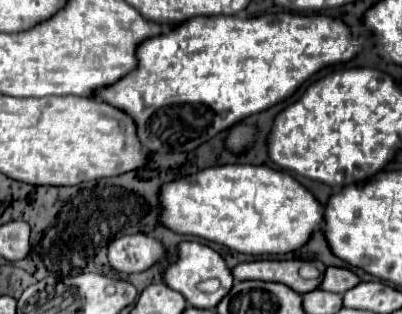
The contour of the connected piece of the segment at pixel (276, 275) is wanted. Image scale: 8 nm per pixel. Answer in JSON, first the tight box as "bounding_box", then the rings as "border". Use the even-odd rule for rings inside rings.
{"bounding_box":[232,261,318,293],"border":[[[250,261],[250,263],[240,263],[232,269],[234,279],[244,281],[244,279],[262,279],[262,281],[274,281],[274,283],[284,283],[286,287],[294,289],[296,293],[308,293],[318,287],[318,279],[304,279],[302,287],[302,277],[298,275],[298,261]]]}

